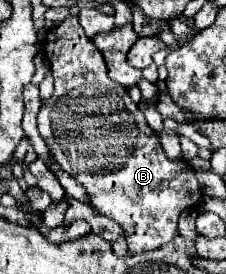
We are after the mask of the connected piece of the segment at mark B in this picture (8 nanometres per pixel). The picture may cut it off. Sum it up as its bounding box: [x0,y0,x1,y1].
[38,17,202,255]

